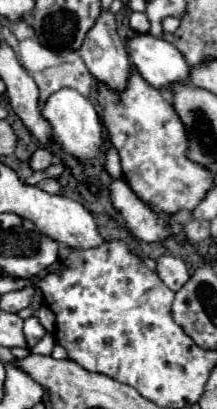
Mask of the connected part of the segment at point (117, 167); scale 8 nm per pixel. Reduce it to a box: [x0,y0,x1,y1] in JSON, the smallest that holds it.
[103,145,122,179]

